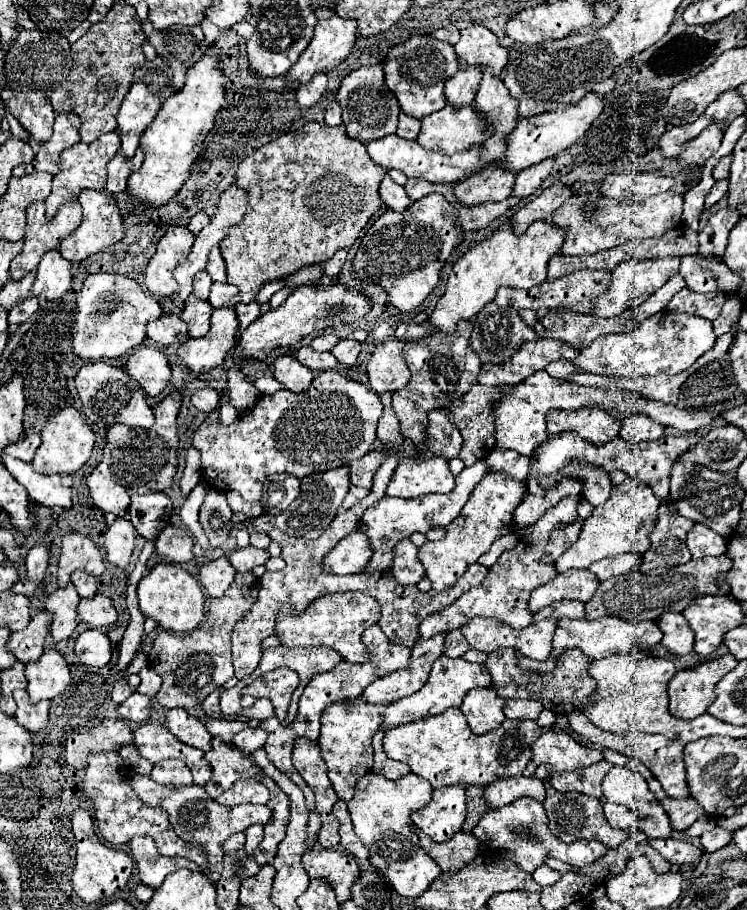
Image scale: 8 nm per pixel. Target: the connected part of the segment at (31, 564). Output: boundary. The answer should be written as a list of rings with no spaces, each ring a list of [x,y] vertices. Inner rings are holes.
[[[36,545],[28,551],[28,557],[26,557],[26,579],[24,581],[18,581],[12,591],[14,593],[22,593],[26,597],[32,597],[34,591],[38,589],[38,585],[42,583],[44,579],[44,571],[48,567],[48,557],[50,557],[50,549],[46,545]]]

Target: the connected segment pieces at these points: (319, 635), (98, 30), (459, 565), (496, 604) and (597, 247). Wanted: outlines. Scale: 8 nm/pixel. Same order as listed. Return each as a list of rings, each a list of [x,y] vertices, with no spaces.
[[[348,591],[348,593],[330,593],[324,597],[318,597],[314,601],[318,605],[318,617],[292,617],[290,609],[280,609],[278,623],[276,623],[276,635],[280,637],[282,645],[286,647],[316,647],[326,645],[334,651],[338,651],[346,661],[352,663],[364,663],[368,661],[366,647],[362,645],[362,633],[378,623],[380,619],[380,605],[376,599],[360,593],[360,591]]]
[[[116,3],[108,17],[94,23],[88,33],[72,45],[72,67],[68,79],[52,93],[56,113],[74,113],[82,119],[80,139],[90,143],[116,129],[118,109],[130,91],[134,71],[144,65],[142,43],[146,41],[136,9],[130,3]]]
[[[486,473],[482,481],[472,491],[462,513],[446,527],[446,537],[440,541],[428,541],[418,549],[420,563],[424,565],[426,577],[432,581],[434,591],[444,591],[456,583],[456,579],[466,571],[468,565],[476,563],[490,545],[510,531],[514,509],[526,495],[526,485],[522,481],[512,481],[506,473]]]
[[[564,497],[556,507],[548,509],[532,527],[522,531],[522,537],[514,549],[504,551],[500,555],[500,559],[490,567],[488,577],[480,585],[468,589],[450,607],[426,617],[420,623],[420,637],[430,639],[436,633],[452,631],[452,629],[460,628],[474,617],[492,617],[492,619],[498,619],[514,629],[524,629],[526,625],[530,625],[532,613],[528,611],[528,597],[530,597],[532,589],[548,583],[556,577],[554,565],[546,565],[540,561],[540,557],[544,553],[544,545],[548,543],[550,533],[554,529],[560,529],[560,527],[578,519],[576,507],[578,507],[578,497]]]
[[[574,193],[560,209],[556,209],[550,221],[558,227],[566,227],[562,249],[564,255],[592,255],[622,245],[624,241],[644,241],[650,237],[660,237],[668,229],[676,229],[676,225],[682,225],[682,205],[682,193],[660,193],[640,205],[620,205],[602,197],[600,193]]]

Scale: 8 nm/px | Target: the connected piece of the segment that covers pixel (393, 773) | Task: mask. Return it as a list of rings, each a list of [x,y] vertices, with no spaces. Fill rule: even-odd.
[[[376,733],[372,739],[372,745],[374,745],[374,767],[372,767],[372,771],[384,775],[386,779],[400,779],[406,773],[410,773],[410,769],[406,763],[400,763],[400,761],[386,757],[386,753],[382,749],[382,737],[384,737],[384,733]]]

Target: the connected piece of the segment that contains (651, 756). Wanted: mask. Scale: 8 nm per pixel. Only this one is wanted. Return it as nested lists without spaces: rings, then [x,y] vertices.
[[[582,711],[570,713],[568,715],[568,723],[570,723],[572,731],[576,731],[582,737],[586,737],[590,743],[602,745],[602,747],[608,747],[608,749],[614,749],[614,751],[620,751],[620,753],[624,753],[628,757],[634,757],[634,759],[640,759],[654,773],[654,777],[662,783],[662,787],[668,793],[668,797],[672,797],[672,799],[688,799],[690,797],[683,761],[685,744],[682,742],[668,739],[668,737],[660,737],[660,735],[648,735],[648,733],[630,733],[630,735],[608,733],[608,731],[602,731],[600,727],[596,727],[596,725],[592,725],[592,721],[588,721],[588,717]]]

